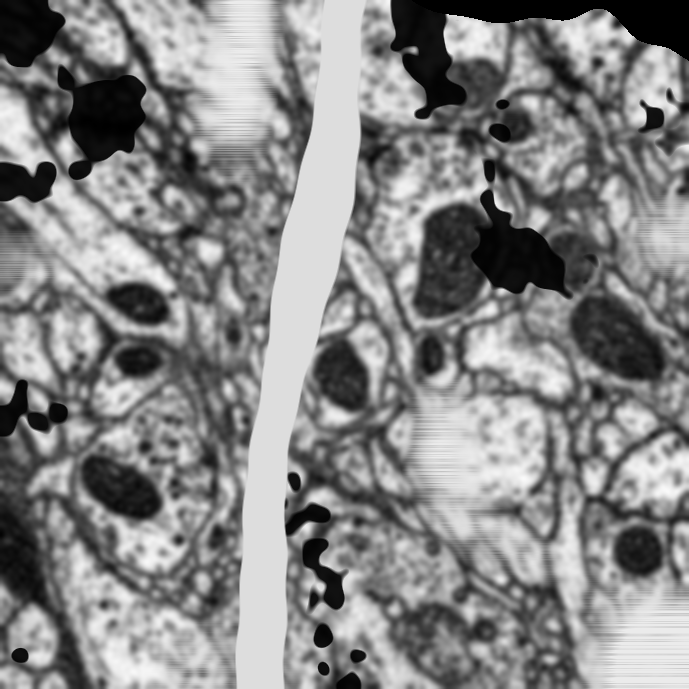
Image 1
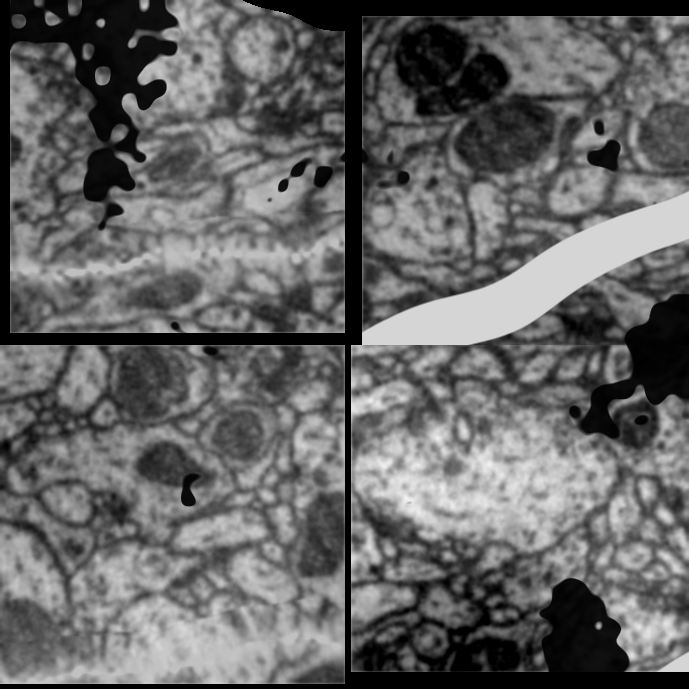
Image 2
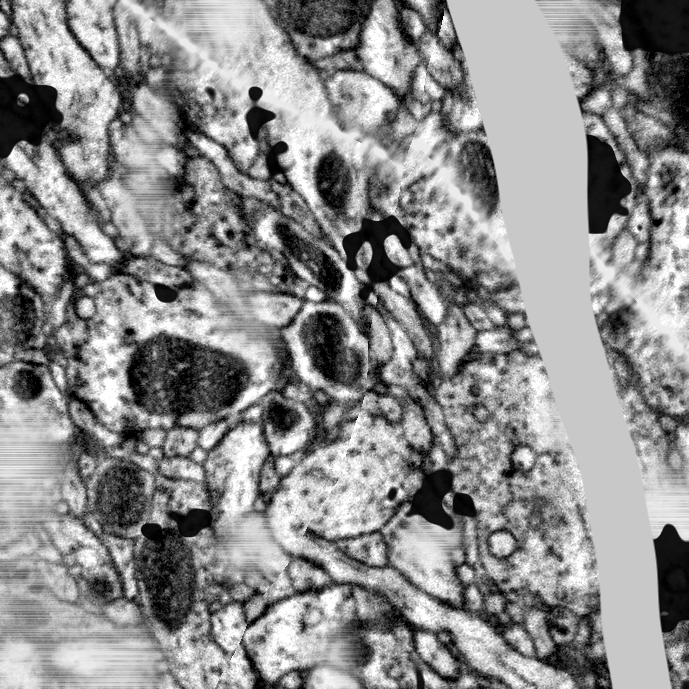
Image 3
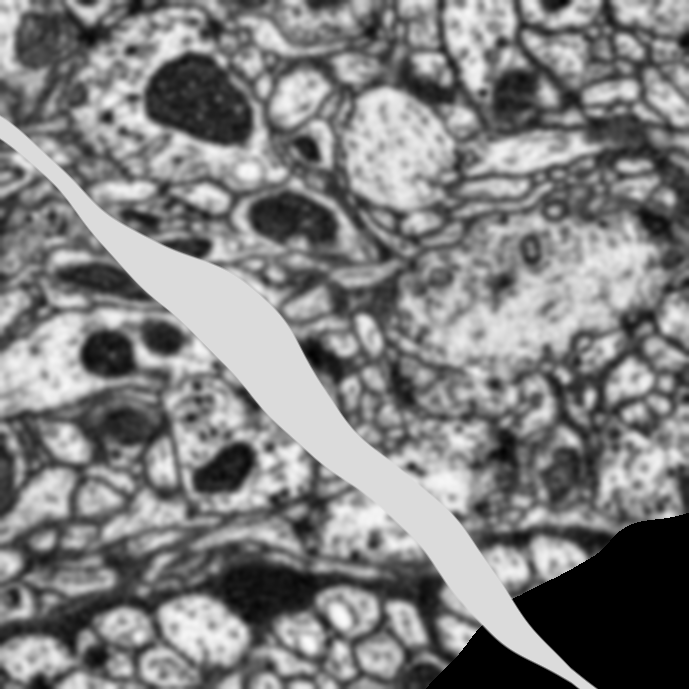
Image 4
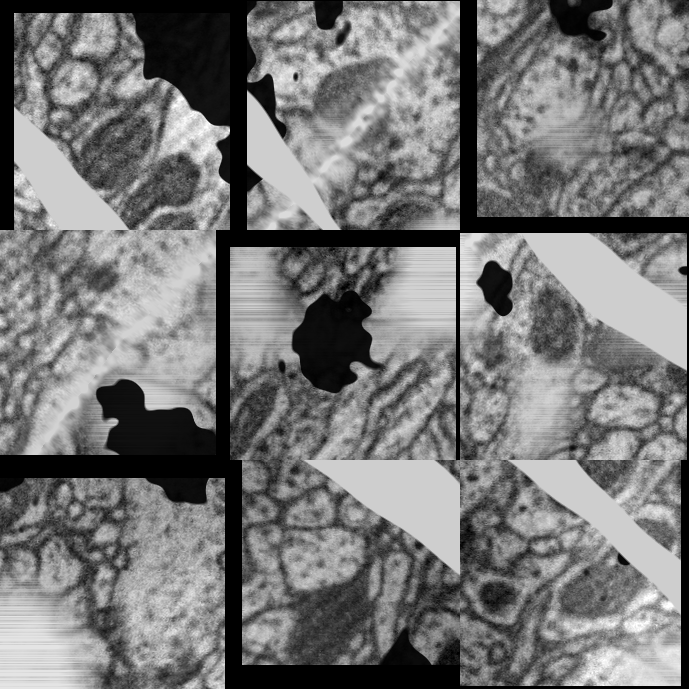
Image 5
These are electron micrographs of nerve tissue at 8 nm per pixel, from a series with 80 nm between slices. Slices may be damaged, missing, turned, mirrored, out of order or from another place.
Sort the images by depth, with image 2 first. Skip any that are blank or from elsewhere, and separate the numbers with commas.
2, 5, 4, 3, 1

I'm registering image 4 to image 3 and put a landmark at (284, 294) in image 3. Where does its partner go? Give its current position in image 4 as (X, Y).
(209, 217)

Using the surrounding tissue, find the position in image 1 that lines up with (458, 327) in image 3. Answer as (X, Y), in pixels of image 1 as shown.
(293, 498)

